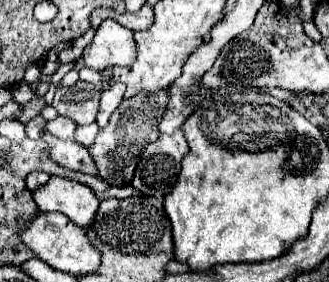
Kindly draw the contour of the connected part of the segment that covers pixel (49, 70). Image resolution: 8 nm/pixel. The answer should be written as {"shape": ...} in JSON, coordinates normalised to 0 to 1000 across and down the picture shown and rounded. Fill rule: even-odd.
{"shape":[[[167,163],[143,199],[137,199],[137,213],[125,220],[125,255],[137,262],[137,270],[155,270],[155,262],[167,262],[173,255],[173,241],[179,241],[179,227],[173,227],[173,191],[179,191],[179,163]]]}

